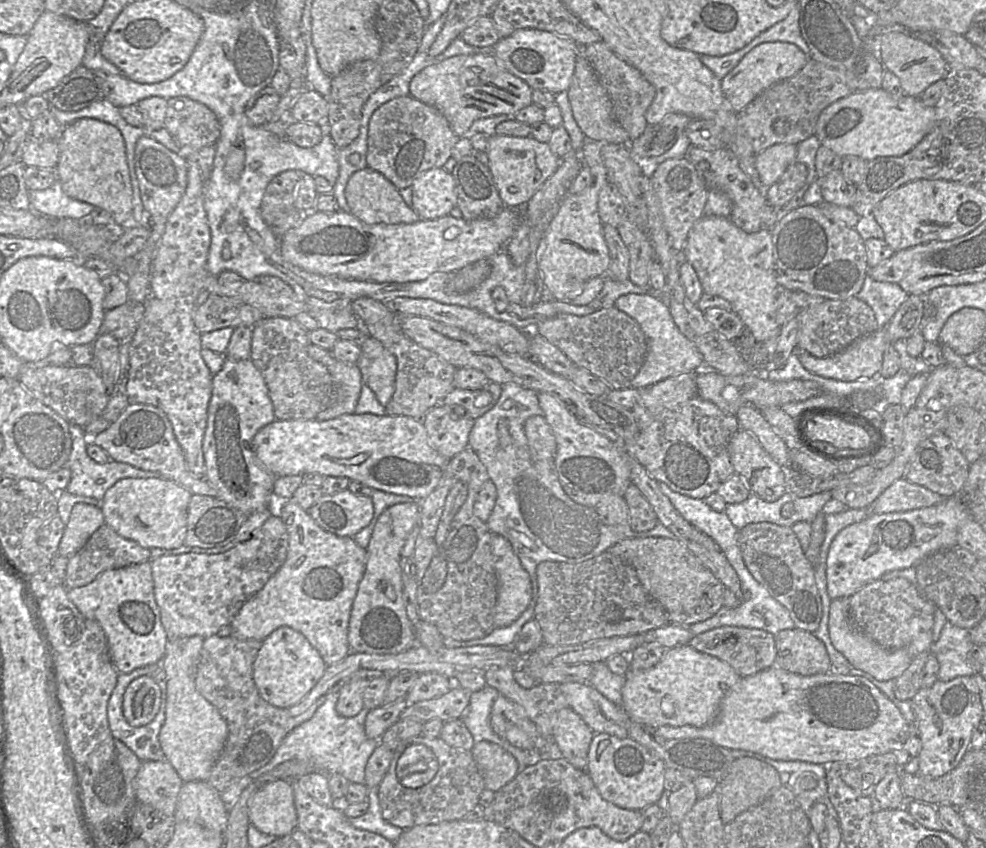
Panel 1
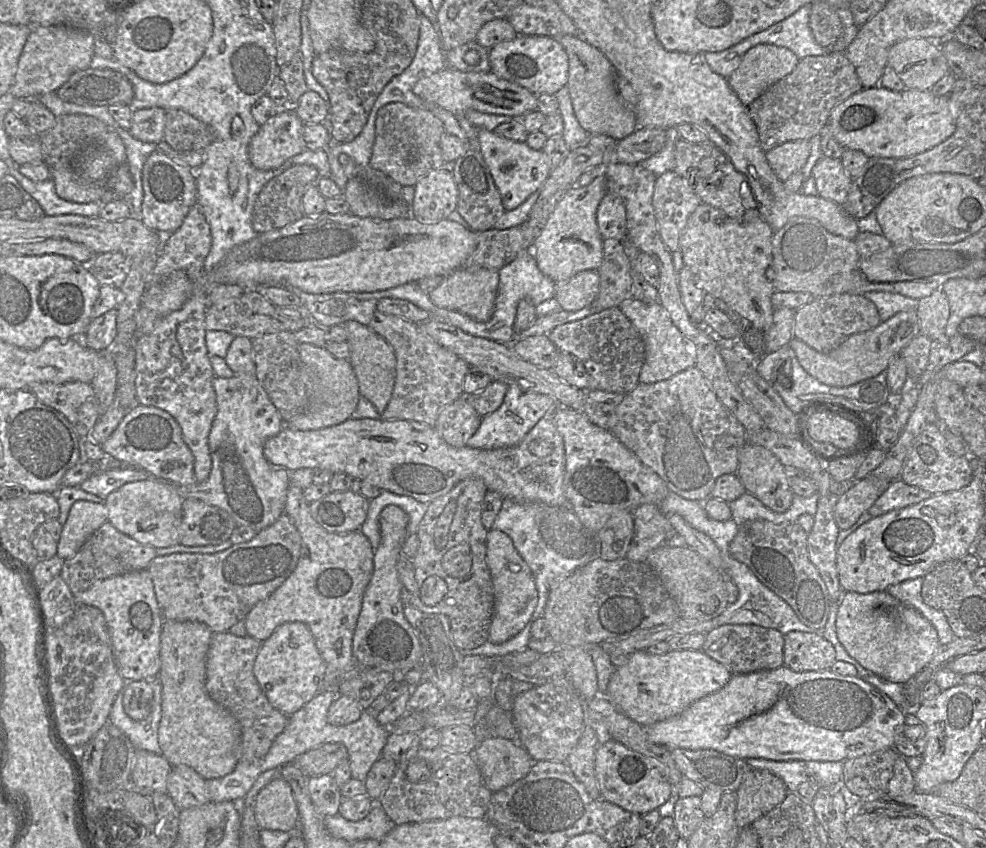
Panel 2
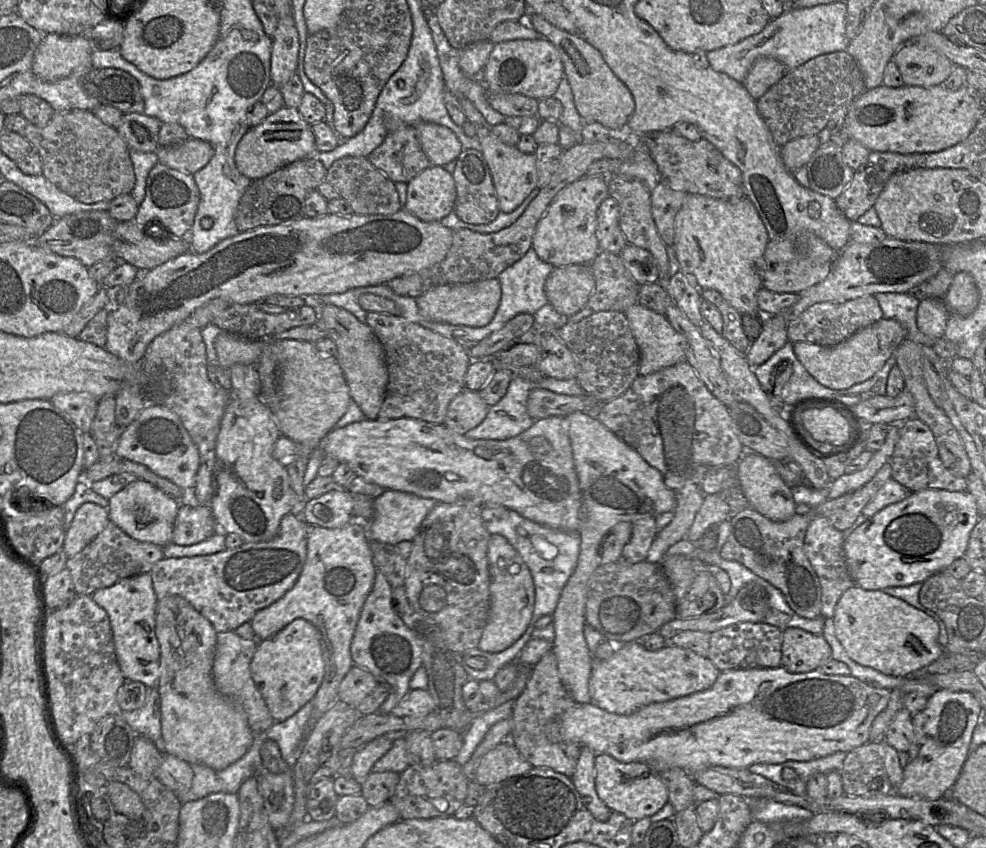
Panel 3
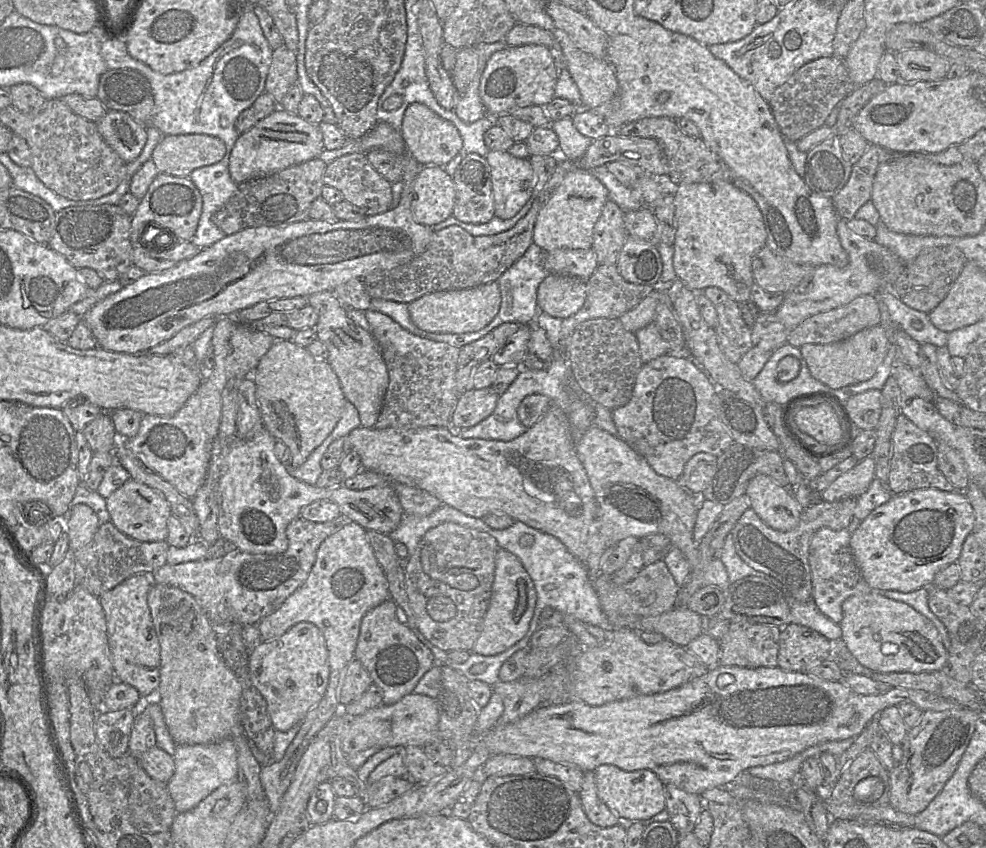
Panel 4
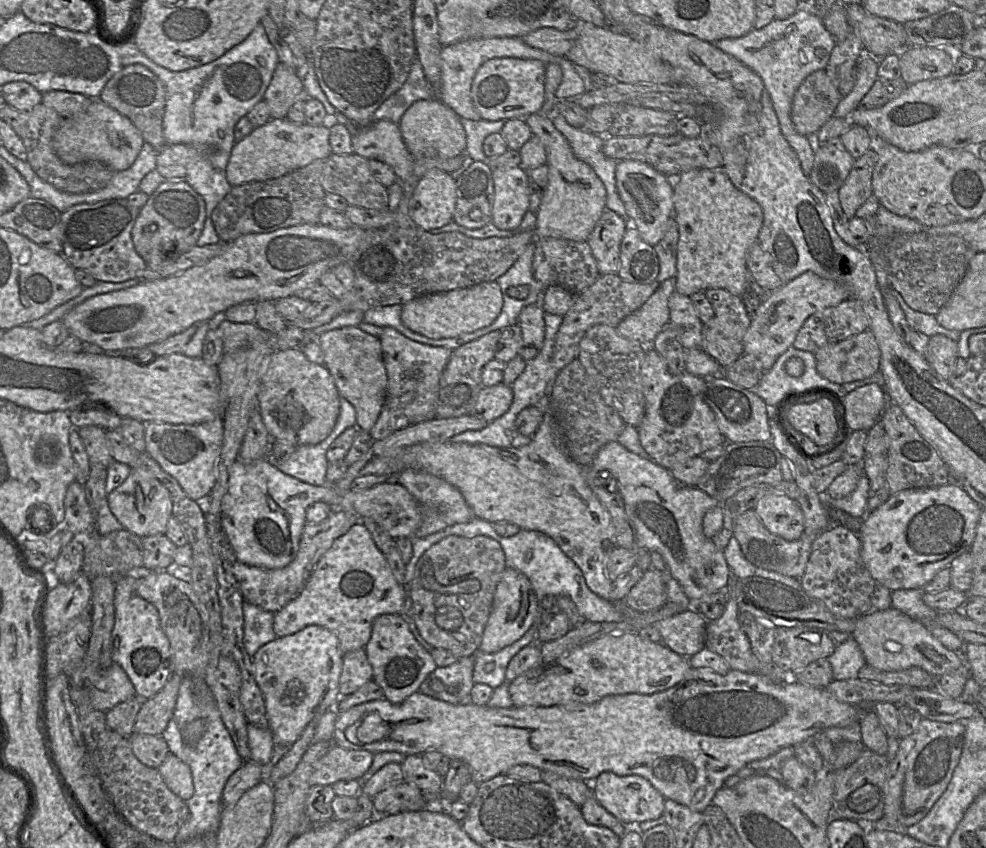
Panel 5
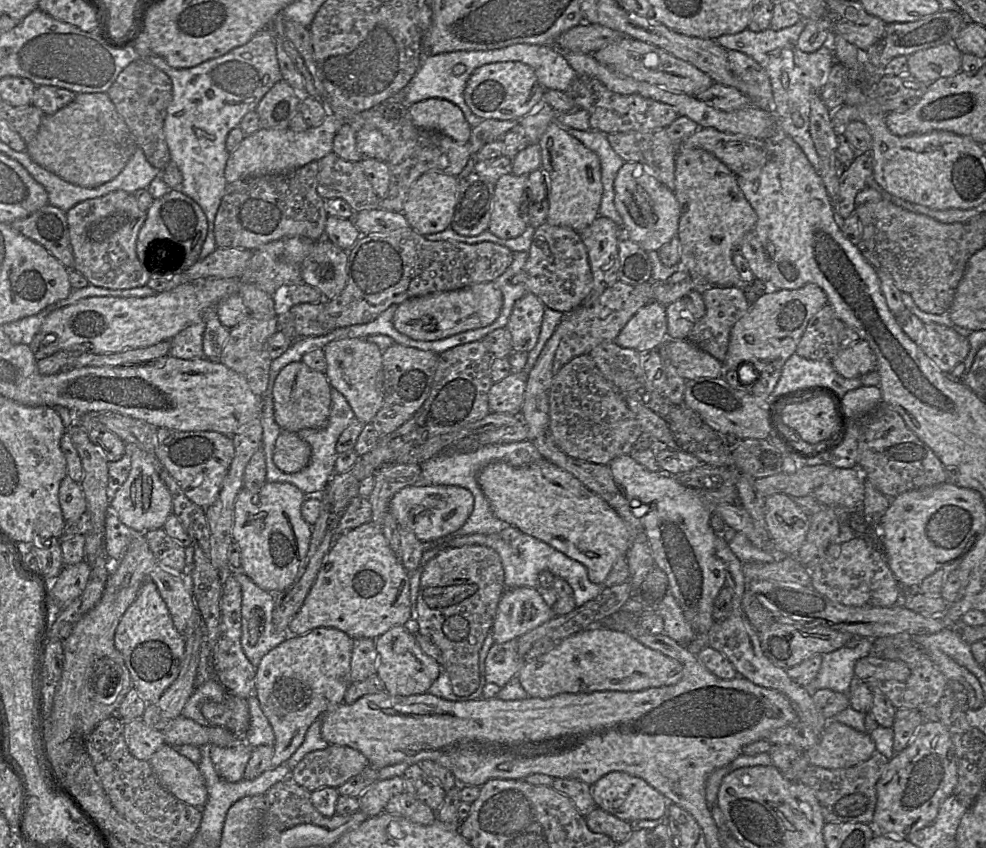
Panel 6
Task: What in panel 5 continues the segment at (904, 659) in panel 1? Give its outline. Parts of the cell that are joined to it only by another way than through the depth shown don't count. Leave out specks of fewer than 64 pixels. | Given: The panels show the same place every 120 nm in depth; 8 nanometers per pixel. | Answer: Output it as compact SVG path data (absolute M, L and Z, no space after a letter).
M893 607L857 618L850 637L858 643L866 665L881 671L920 668L938 678L962 664L960 653L947 649L925 625Z

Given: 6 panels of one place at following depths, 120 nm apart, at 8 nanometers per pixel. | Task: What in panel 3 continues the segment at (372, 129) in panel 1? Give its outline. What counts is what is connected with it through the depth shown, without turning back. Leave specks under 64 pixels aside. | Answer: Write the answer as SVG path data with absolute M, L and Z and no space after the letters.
M393 115L385 116L384 125L387 135L368 158L394 183L409 183L432 164L421 147L414 126Z

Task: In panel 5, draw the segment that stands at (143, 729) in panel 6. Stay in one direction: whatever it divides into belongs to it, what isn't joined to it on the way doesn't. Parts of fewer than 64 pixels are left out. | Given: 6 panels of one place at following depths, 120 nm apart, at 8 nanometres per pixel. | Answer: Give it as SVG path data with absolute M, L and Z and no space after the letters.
M134 733L129 739L135 757L145 766L158 769L170 753L162 735Z

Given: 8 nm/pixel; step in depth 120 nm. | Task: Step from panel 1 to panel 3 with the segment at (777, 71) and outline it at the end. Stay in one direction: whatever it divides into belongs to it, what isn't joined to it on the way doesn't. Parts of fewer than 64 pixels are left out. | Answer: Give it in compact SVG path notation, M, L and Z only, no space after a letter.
M760 57L754 61L742 84L753 99L758 100L786 73L786 67L777 59Z

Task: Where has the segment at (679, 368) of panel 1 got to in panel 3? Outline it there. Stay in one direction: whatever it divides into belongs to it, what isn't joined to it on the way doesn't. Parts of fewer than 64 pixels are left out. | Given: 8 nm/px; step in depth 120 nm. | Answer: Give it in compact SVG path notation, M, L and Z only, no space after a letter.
M639 303L632 305L624 313L640 350L639 375L648 375L685 360L684 338L671 326L665 315L658 314Z

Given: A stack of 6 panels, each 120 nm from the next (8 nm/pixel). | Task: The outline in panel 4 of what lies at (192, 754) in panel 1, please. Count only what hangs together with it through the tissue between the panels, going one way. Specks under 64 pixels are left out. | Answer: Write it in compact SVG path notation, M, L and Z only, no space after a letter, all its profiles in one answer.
M153 584L148 596L148 606L151 612L152 621L156 631L156 635L160 642L160 684L157 689L157 701L162 709L165 723L170 736L176 745L196 745L196 744L213 744L220 742L226 738L232 737L239 728L240 715L242 707L243 686L234 672L226 665L221 655L221 636L220 628L215 627L208 619L205 611L197 603L195 598L189 593L173 586L163 584Z

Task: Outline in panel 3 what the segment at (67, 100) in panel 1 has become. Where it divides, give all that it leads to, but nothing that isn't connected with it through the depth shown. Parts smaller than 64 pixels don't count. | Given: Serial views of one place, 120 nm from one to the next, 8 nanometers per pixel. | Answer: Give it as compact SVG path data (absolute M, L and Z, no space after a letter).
M117 68L92 69L82 78L82 88L90 96L95 98L99 105L112 106L123 114L143 113L144 99L140 84L135 77Z

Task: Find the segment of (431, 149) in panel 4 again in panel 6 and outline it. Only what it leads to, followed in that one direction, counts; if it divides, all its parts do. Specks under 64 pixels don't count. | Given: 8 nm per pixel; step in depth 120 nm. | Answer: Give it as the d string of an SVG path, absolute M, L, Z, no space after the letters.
M429 98L409 107L414 125L435 130L460 143L468 143L472 126L465 119L462 110L449 100Z

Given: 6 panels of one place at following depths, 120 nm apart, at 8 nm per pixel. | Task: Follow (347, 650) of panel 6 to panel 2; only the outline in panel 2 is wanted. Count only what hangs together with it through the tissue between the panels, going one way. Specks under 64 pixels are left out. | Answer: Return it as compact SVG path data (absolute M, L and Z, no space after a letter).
M288 622L275 629L272 635L262 642L256 656L253 673L270 704L290 717L312 700L322 689L326 672L326 664L315 644L309 627L302 622Z

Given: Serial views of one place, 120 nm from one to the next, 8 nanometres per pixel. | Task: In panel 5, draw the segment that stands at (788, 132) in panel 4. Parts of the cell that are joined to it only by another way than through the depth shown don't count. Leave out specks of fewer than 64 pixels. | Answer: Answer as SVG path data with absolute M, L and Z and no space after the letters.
M825 69L807 76L796 90L791 120L796 131L812 138L834 115L843 96Z

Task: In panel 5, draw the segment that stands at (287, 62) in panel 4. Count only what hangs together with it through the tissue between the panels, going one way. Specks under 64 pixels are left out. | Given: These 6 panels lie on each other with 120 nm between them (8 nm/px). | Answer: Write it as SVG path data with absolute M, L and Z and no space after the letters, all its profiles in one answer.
M278 63L263 98L268 104L271 119L286 118L291 105L303 95L303 82L296 69Z

